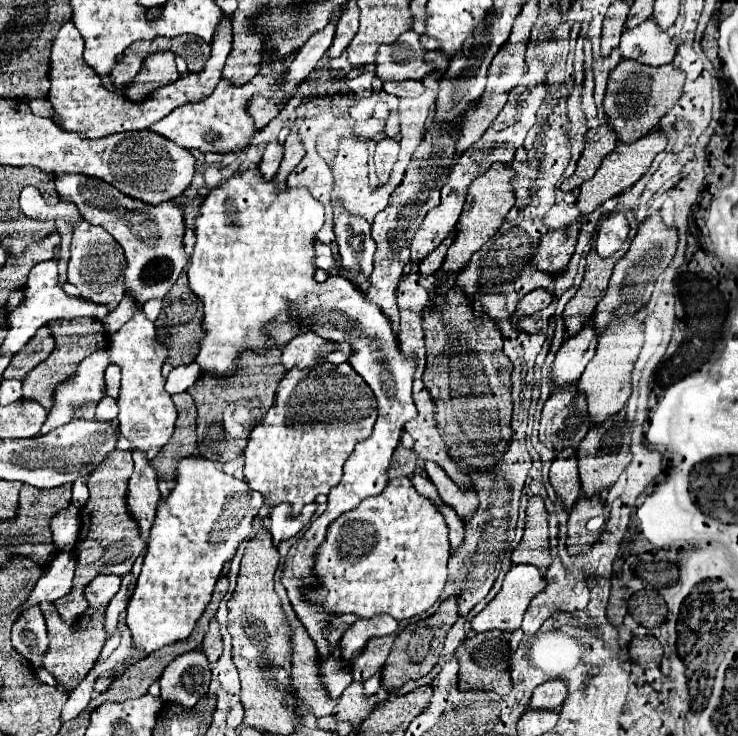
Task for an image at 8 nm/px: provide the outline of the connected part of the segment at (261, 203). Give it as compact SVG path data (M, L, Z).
M258 169L236 173L224 185L210 189L198 207L194 221L196 245L188 267L188 285L204 303L204 335L196 357L202 373L232 377L232 373L236 373L240 353L264 347L270 341L264 327L276 321L278 315L288 315L290 319L296 317L302 331L312 331L328 341L348 341L352 349L356 349L356 353L348 357L348 363L362 375L376 395L378 421L372 435L366 441L360 441L352 457L348 457L342 481L328 493L326 511L316 517L308 531L290 547L280 577L294 613L318 645L318 653L324 657L324 665L320 667L322 687L328 697L336 701L352 683L350 667L332 659L330 645L324 635L326 623L332 615L306 603L300 587L314 581L308 569L314 565L314 553L326 537L326 527L344 511L354 509L364 497L382 493L386 487L390 459L398 447L404 423L416 417L416 405L412 399L416 357L406 357L402 353L390 319L346 277L334 277L338 279L336 285L330 285L332 277L324 283L314 279L312 247L322 225L324 207L308 189L276 187L272 181L264 181Z

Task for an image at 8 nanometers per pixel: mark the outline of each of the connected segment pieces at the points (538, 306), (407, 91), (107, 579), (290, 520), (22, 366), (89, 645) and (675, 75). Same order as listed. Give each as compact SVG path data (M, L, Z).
M534 289L528 295L524 295L518 303L516 315L518 317L526 317L526 315L534 315L538 311L542 311L544 307L548 307L552 303L552 295L546 289Z
M384 83L384 91L396 97L418 97L424 91L422 83Z
M98 575L84 591L88 603L110 603L120 589L120 581L118 575Z
M314 503L306 505L300 515L294 515L290 505L276 505L276 509L270 511L270 533L272 533L274 545L294 537L310 521L314 511L316 511Z
M40 327L36 331L36 335L30 339L30 343L16 353L16 357L12 357L8 369L4 371L4 379L24 379L24 375L36 367L40 361L44 361L54 349L52 343L52 335L48 327Z
M44 601L44 603L40 603L40 609L42 609L42 615L46 619L48 639L50 639L48 653L44 653L44 669L56 677L56 681L58 681L56 687L60 687L60 689L74 689L86 677L86 673L94 667L94 661L96 661L96 657L100 655L100 651L102 651L102 647L106 643L104 611L90 613L90 609L88 609L86 615L92 615L92 619L82 615L82 617L78 617L74 621L74 625L66 625L60 619L54 603Z
M620 61L608 77L608 87L604 95L604 113L608 125L616 131L620 143L634 143L644 137L658 121L676 105L684 85L684 73L672 65L648 67L634 61Z

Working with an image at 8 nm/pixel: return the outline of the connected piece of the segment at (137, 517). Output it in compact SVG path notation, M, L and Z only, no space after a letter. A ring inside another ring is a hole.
M134 451L134 473L128 481L126 509L128 515L136 521L140 535L146 539L154 521L156 505L160 501L156 471L150 467L150 461L144 453Z

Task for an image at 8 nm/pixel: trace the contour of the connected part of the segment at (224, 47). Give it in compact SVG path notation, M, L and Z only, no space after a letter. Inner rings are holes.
M224 15L224 21L220 21L220 29L216 29L216 37L212 37L210 47L212 47L210 59L206 61L206 67L200 73L182 75L172 85L156 89L142 103L132 103L130 99L108 91L102 85L100 77L94 73L94 69L84 63L84 59L82 59L84 41L82 41L78 29L72 25L72 21L68 21L60 29L60 33L52 45L50 69L48 69L50 91L48 91L46 99L52 103L54 113L60 117L60 127L64 131L78 133L78 135L84 135L88 139L106 137L106 135L120 133L120 131L140 131L140 129L146 129L148 125L164 119L176 107L180 107L184 103L198 101L204 95L214 91L214 87L222 79L222 69L224 69L226 57L232 49L232 15Z

